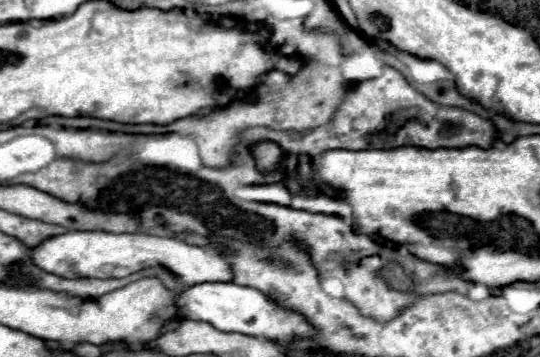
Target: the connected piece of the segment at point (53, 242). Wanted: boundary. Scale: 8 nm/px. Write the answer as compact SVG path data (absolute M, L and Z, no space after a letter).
M68 231L58 237L46 237L36 247L30 249L30 259L36 267L46 273L64 277L64 279L114 279L128 277L136 271L150 267L168 269L180 285L198 285L206 281L230 281L232 269L230 263L208 247L188 245L186 241L152 235L152 233L106 233L106 231Z

